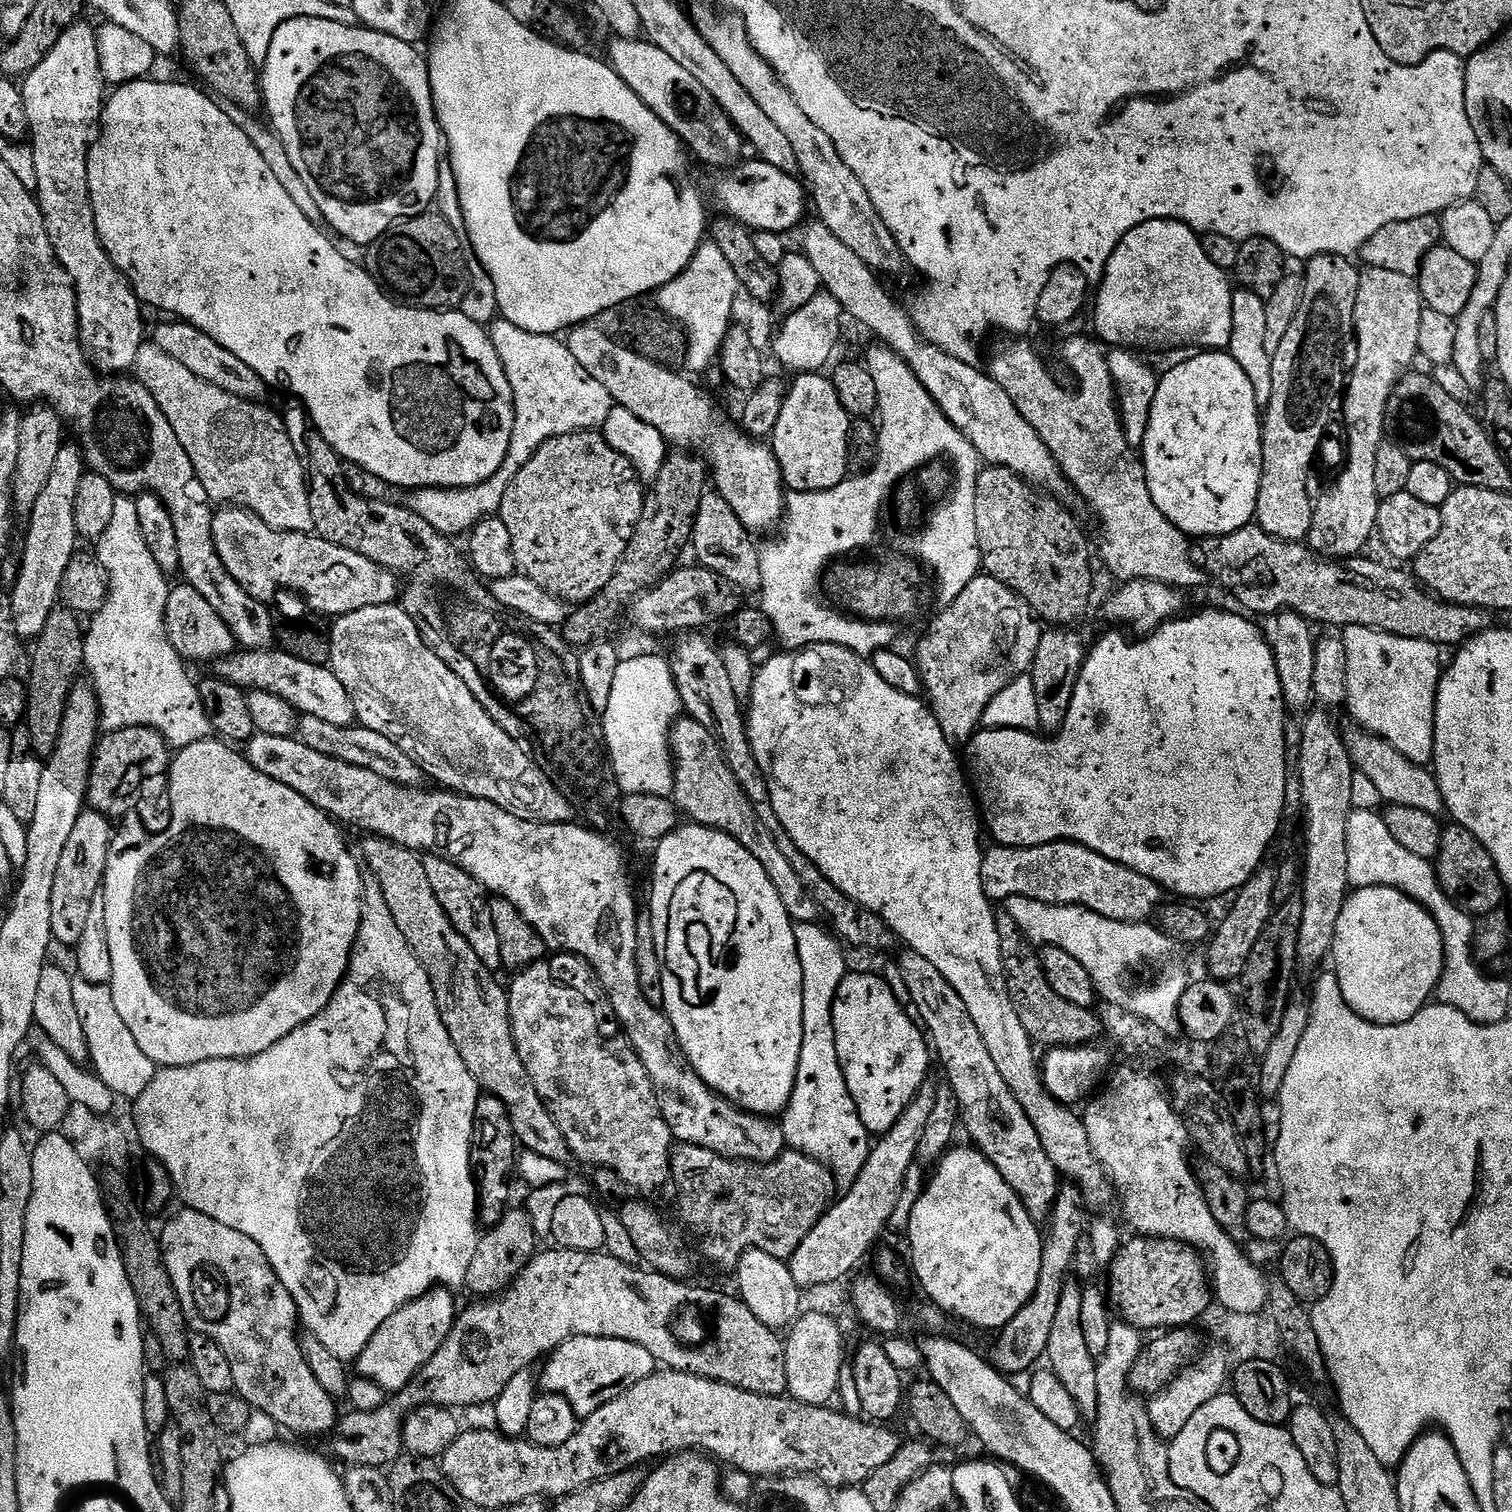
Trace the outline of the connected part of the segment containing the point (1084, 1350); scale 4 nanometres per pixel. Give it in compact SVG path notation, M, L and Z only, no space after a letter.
M1069 1282L1062 1290L1062 1299L1058 1305L1058 1314L1054 1318L1054 1326L1050 1330L1050 1342L1046 1353L1046 1364L1066 1386L1070 1398L1078 1406L1081 1417L1095 1417L1098 1410L1098 1374L1096 1373L1097 1357L1090 1354L1090 1346L1086 1346L1086 1334L1082 1330L1082 1294L1084 1288Z

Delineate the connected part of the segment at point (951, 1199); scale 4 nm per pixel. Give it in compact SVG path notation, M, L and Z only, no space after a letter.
M952 1146L936 1164L930 1179L914 1206L906 1229L912 1247L910 1268L920 1279L920 1288L931 1303L949 1317L957 1316L976 1328L1005 1328L1014 1314L1030 1302L1038 1290L1038 1274L1042 1271L1044 1238L1037 1221L1026 1210L1020 1196L998 1174L998 1170L975 1146Z

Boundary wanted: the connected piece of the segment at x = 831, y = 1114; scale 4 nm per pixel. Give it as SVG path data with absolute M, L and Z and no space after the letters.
M819 923L796 924L794 930L794 942L798 942L798 962L802 962L802 1054L798 1058L798 1074L794 1090L790 1094L790 1102L782 1113L784 1143L793 1152L801 1152L827 1164L832 1175L836 1177L837 1185L847 1190L852 1187L858 1174L862 1174L862 1166L866 1166L870 1134L854 1106L854 1098L850 1098L850 1090L846 1086L834 1042L834 998L838 994L838 986L842 986L844 981L845 976L840 973L840 963L846 959L846 953L843 952L845 949L841 941L827 927L820 927Z

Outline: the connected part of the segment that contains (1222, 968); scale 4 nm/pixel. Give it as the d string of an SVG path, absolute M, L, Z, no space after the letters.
M1270 866L1257 868L1250 879L1235 893L1236 905L1228 912L1228 917L1215 929L1214 935L1207 941L1208 972L1213 980L1221 982L1239 981L1242 970L1246 970L1246 958L1254 950L1254 942L1262 934L1274 911L1274 893L1276 891L1276 868Z

